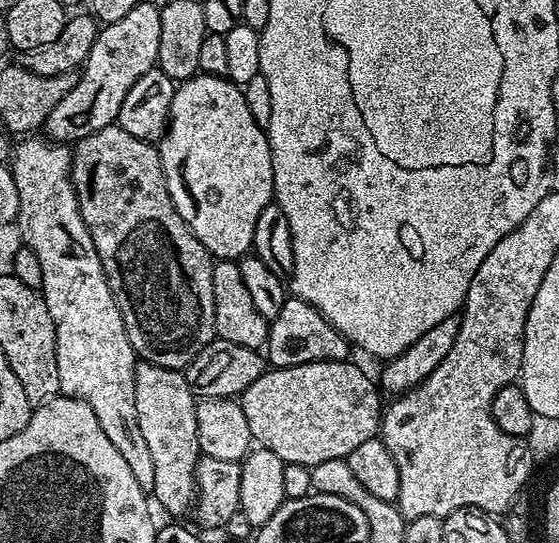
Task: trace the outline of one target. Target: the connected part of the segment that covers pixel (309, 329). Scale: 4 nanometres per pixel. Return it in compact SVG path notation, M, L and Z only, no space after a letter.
M288 295L282 303L282 311L268 326L266 361L269 366L298 367L302 363L319 361L347 361L350 343L310 303Z

